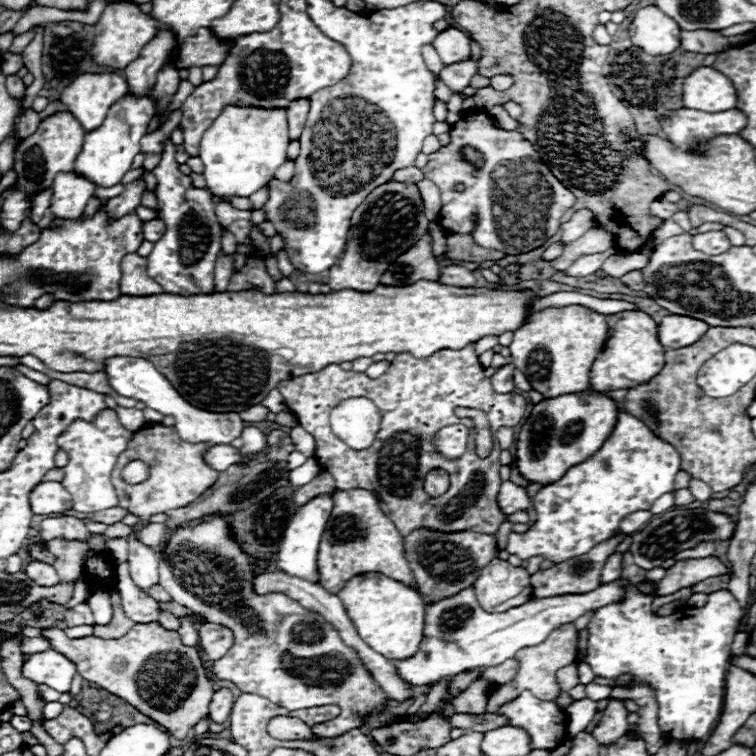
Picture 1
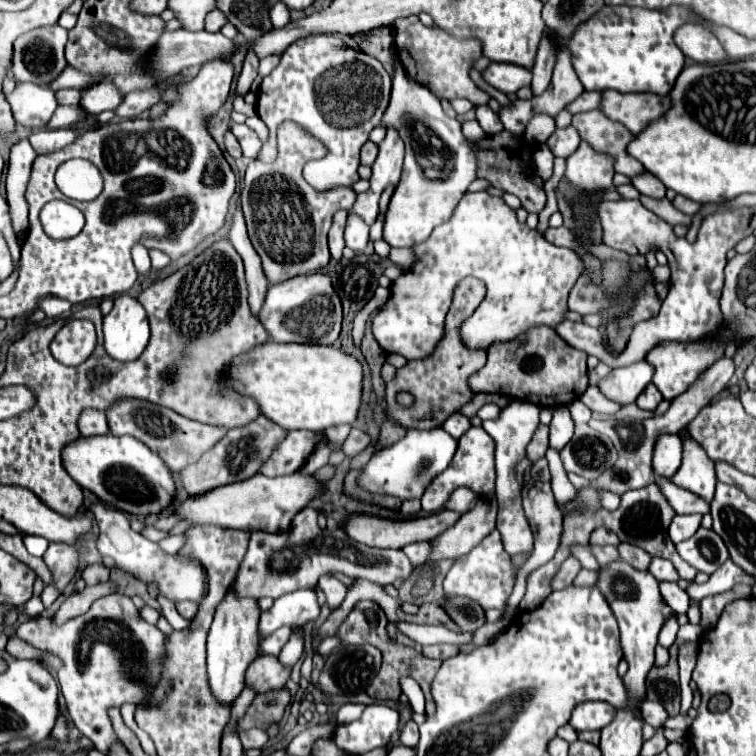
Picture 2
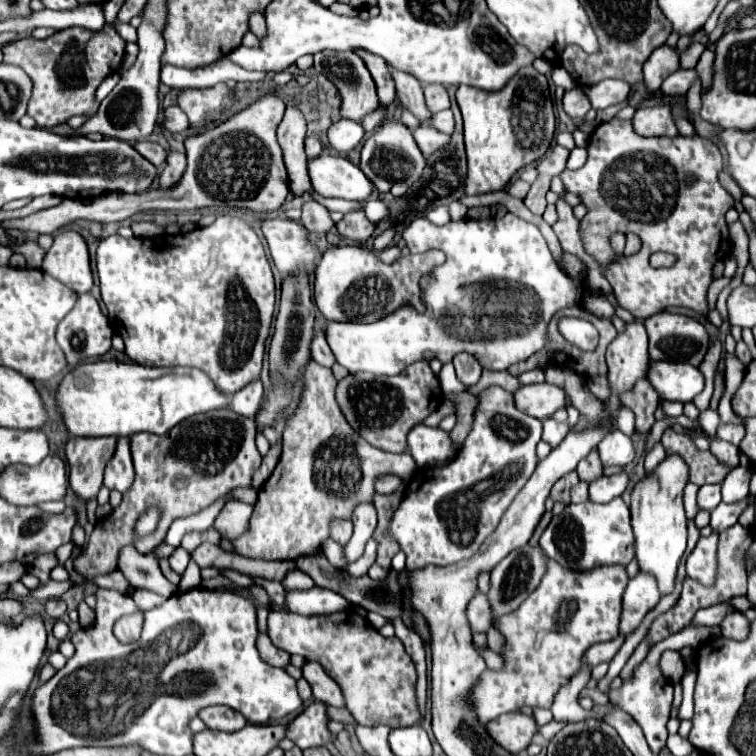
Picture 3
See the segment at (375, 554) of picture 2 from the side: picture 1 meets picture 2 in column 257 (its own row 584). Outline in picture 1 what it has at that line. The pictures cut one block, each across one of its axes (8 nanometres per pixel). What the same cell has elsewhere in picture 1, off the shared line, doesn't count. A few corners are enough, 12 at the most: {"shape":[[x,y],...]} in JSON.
{"shape":[[628,534],[530,576],[532,596],[584,594]]}

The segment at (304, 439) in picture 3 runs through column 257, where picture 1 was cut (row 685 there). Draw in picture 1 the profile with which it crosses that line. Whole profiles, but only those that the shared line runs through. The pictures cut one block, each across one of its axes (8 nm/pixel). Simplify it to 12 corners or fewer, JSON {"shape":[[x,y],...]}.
{"shape":[[574,624],[516,652],[516,678],[488,696],[486,710],[530,690],[560,694],[556,672],[576,660]]}

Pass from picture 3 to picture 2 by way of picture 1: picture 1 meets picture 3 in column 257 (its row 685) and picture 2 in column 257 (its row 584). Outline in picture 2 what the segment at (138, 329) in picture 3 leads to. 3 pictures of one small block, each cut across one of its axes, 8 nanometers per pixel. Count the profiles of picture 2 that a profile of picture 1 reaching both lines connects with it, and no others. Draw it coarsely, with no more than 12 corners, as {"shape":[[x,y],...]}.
{"shape":[[278,126],[278,158],[252,162],[240,192],[270,284],[322,270],[352,188],[302,176],[326,146]]}

